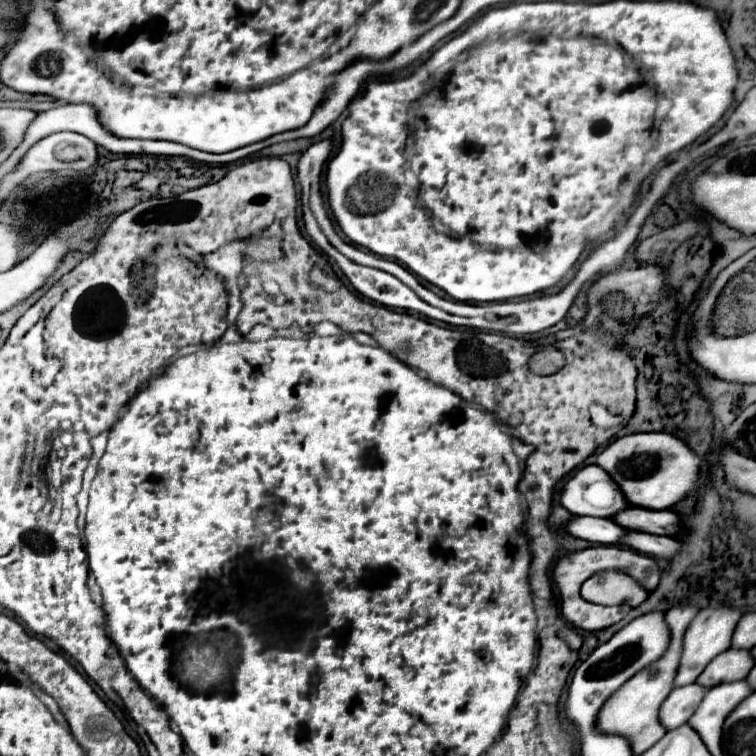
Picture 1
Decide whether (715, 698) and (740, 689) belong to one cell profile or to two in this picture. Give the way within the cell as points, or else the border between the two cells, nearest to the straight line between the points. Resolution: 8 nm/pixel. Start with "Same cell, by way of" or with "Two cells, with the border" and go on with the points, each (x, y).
Same cell, by way of (728, 690)

